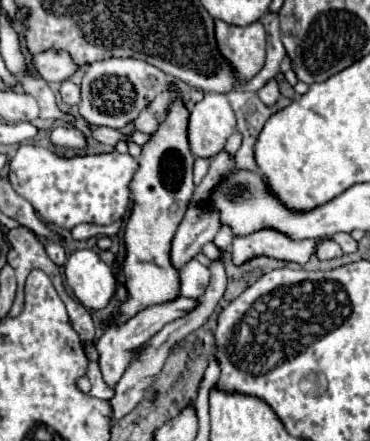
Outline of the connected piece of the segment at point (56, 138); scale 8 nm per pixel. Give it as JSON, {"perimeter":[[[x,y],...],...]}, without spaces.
{"perimeter":[[[68,124],[68,126],[54,128],[52,134],[50,134],[50,142],[54,146],[58,146],[58,148],[76,148],[76,150],[82,150],[86,146],[86,136],[76,126]]]}

